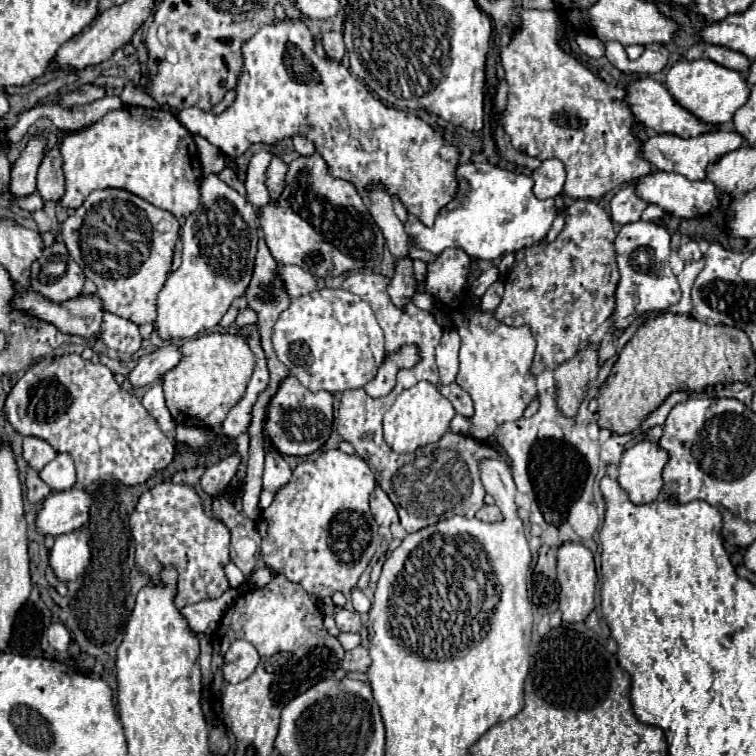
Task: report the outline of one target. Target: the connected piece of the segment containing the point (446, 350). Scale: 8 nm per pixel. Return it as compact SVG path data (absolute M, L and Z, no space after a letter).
M454 328L444 330L444 336L436 346L436 364L442 384L452 384L458 374L458 350L460 350L458 332Z

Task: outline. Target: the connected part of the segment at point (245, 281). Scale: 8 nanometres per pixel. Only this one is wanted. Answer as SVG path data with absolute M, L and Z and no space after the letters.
M210 174L200 184L200 208L182 226L182 264L166 278L158 294L154 328L162 340L194 338L214 328L236 298L248 290L258 244L254 206L234 188Z

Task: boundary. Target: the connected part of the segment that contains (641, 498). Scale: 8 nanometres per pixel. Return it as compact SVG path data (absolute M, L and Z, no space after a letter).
M642 440L622 454L616 480L634 504L648 504L658 498L666 460L668 454L650 440Z

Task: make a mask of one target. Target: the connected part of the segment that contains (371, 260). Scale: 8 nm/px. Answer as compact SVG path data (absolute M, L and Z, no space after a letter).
M320 154L290 162L286 182L280 200L258 210L266 246L276 262L296 264L318 278L336 278L350 270L380 266L384 236L352 182L334 178Z

